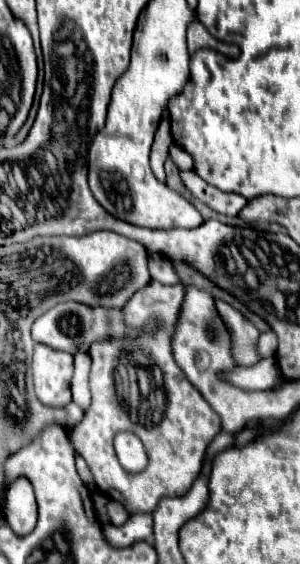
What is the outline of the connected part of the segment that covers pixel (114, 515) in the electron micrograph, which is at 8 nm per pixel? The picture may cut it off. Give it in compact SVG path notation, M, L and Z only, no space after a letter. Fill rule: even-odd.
M108 500L108 504L106 504L106 514L108 514L108 518L110 518L110 522L112 522L114 526L120 526L120 524L124 524L124 522L128 520L126 508L124 508L120 502L116 502L116 500Z

